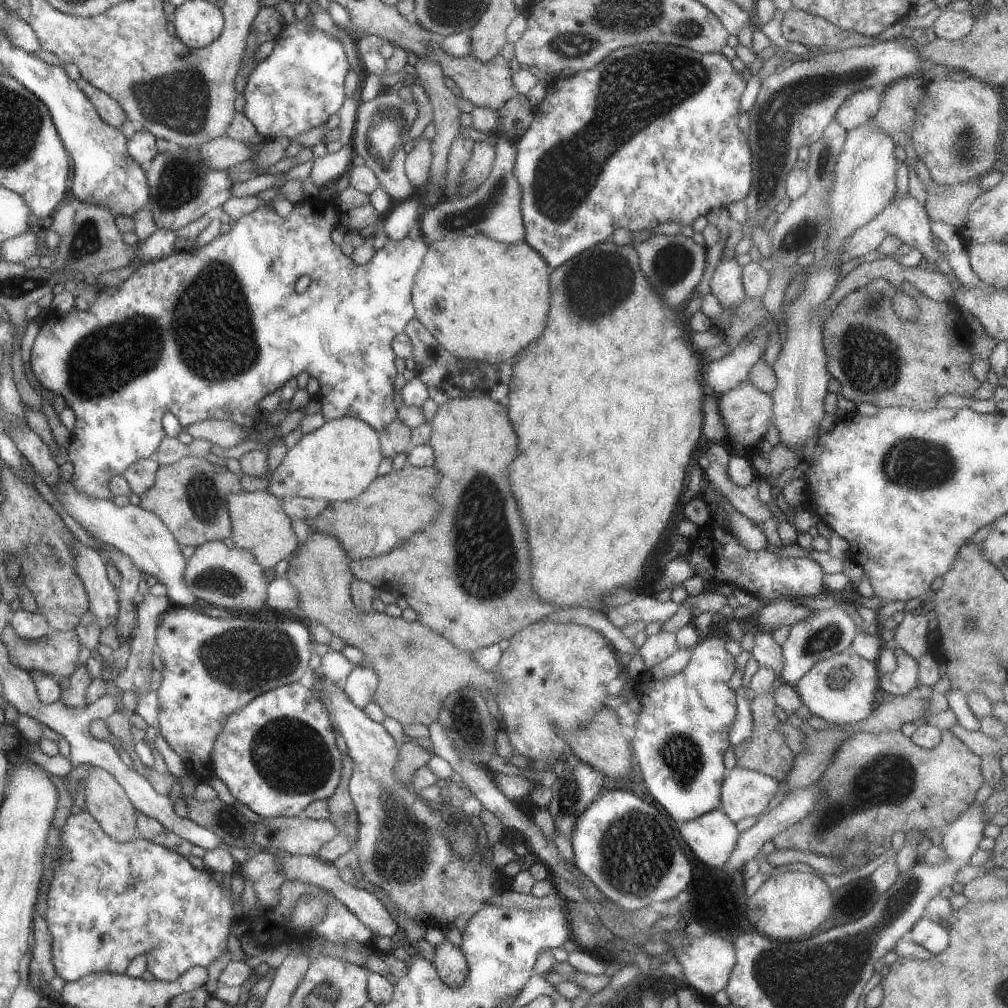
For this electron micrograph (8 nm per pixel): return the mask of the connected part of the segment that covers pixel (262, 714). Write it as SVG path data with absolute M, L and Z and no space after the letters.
M298 681L259 694L243 708L233 710L225 718L209 754L213 774L225 784L235 801L264 818L297 817L311 802L327 799L339 784L341 760L327 710Z

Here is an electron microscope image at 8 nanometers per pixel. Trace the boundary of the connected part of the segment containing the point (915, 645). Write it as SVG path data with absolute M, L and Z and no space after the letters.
M920 608L912 612L904 612L903 619L896 624L893 640L904 654L915 661L928 653L927 624L925 610Z

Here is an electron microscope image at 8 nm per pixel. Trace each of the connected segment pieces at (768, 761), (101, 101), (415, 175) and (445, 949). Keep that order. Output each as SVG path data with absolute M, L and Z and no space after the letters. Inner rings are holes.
M773 694L755 695L749 704L751 712L752 728L751 734L735 745L733 753L735 754L735 766L743 770L756 771L766 776L773 776L775 780L783 779L791 769L793 761L793 752L787 748L783 742L783 736L779 734L779 724L781 722L774 716L776 705L773 703Z
M79 78L79 80L75 80L74 82L77 88L85 94L87 100L91 102L99 119L104 124L119 129L121 124L126 120L125 114L119 107L119 104L111 96L93 88L83 78Z
M415 139L404 163L405 177L415 191L427 184L431 158L430 141Z
M444 939L434 948L431 964L437 977L447 986L459 986L467 974L467 964L460 947Z

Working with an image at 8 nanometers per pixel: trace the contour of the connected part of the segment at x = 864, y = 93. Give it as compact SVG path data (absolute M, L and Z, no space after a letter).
M874 88L859 90L851 94L835 112L834 122L837 122L837 125L846 132L855 126L861 126L877 112L881 102L880 96L881 93Z

